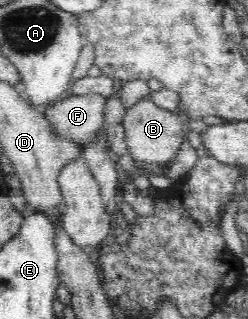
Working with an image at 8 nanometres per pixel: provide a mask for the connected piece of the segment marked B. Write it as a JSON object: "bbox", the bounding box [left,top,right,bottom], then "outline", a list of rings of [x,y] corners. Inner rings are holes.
{"bbox":[122,94,184,167],"outline":[[[150,94],[141,98],[125,112],[122,124],[127,150],[133,160],[138,160],[138,162],[154,162],[166,167],[173,162],[183,143],[184,127],[179,115],[174,111],[156,106]]]}

